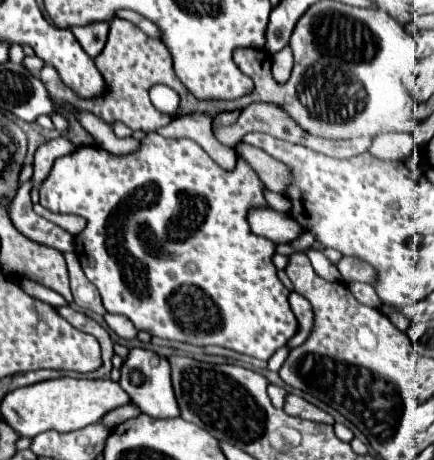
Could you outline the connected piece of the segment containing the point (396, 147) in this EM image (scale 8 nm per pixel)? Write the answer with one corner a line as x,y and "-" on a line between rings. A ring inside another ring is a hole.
380,134
374,138
370,152
382,160
406,160
414,150
412,134

